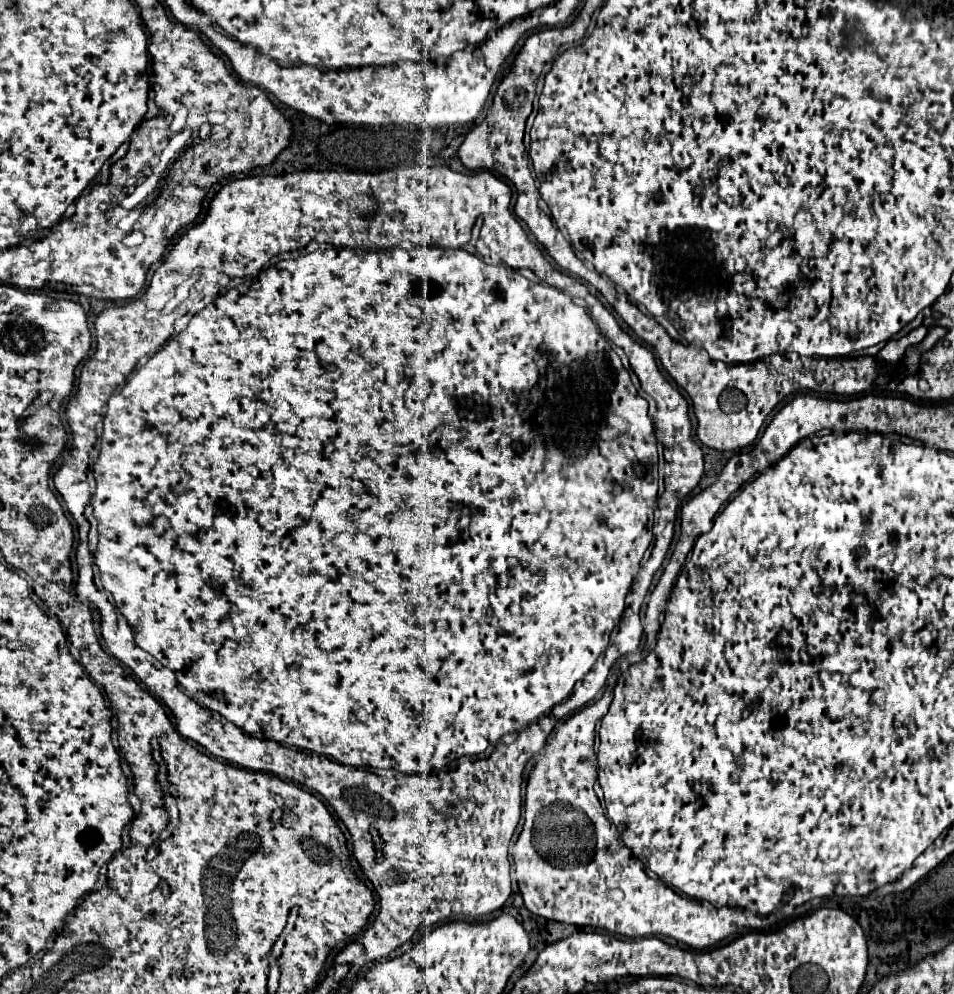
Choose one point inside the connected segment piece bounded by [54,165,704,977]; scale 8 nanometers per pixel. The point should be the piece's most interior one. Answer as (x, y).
(324, 505)

